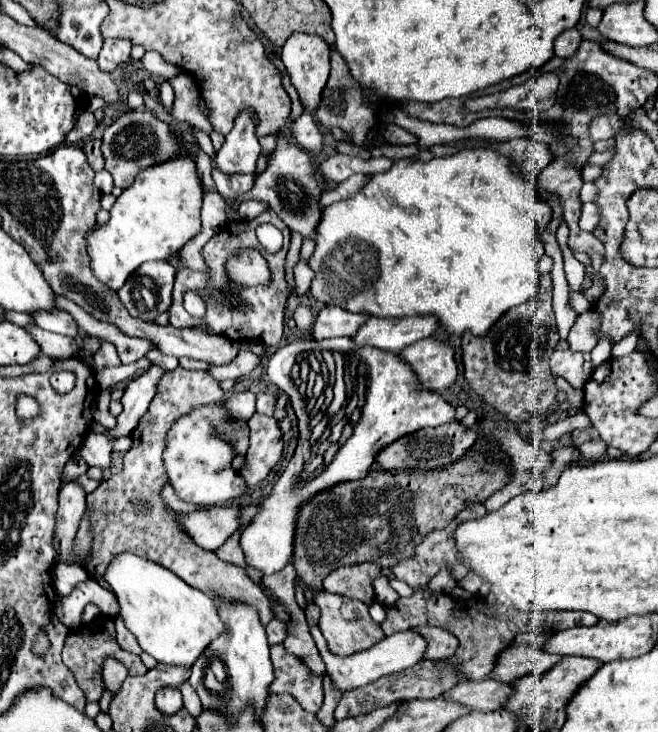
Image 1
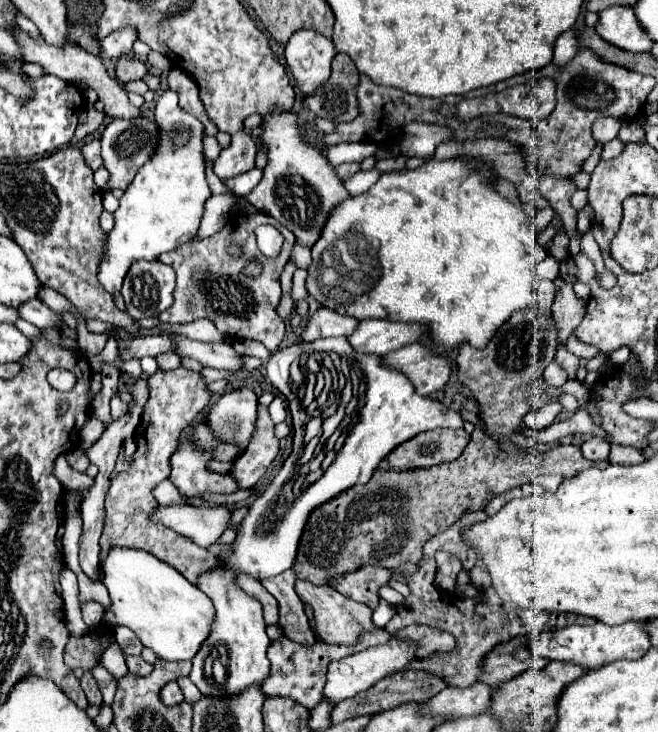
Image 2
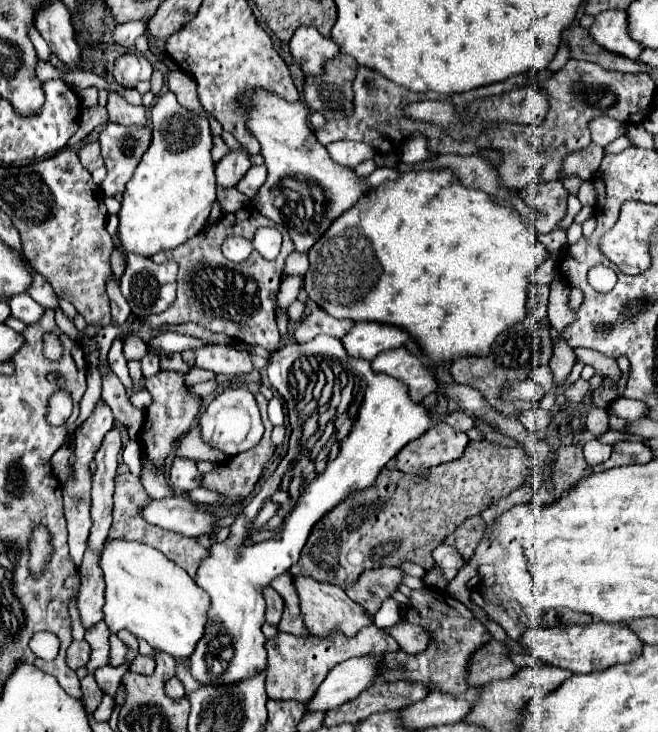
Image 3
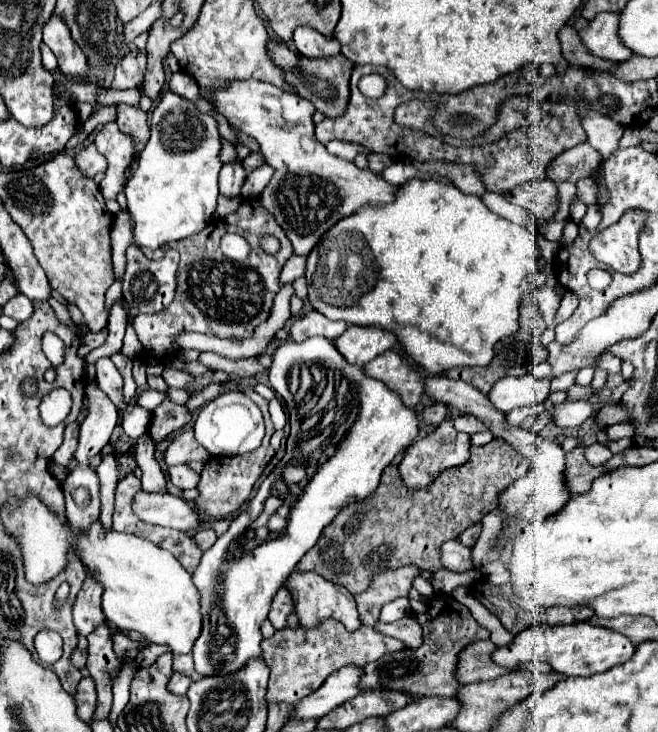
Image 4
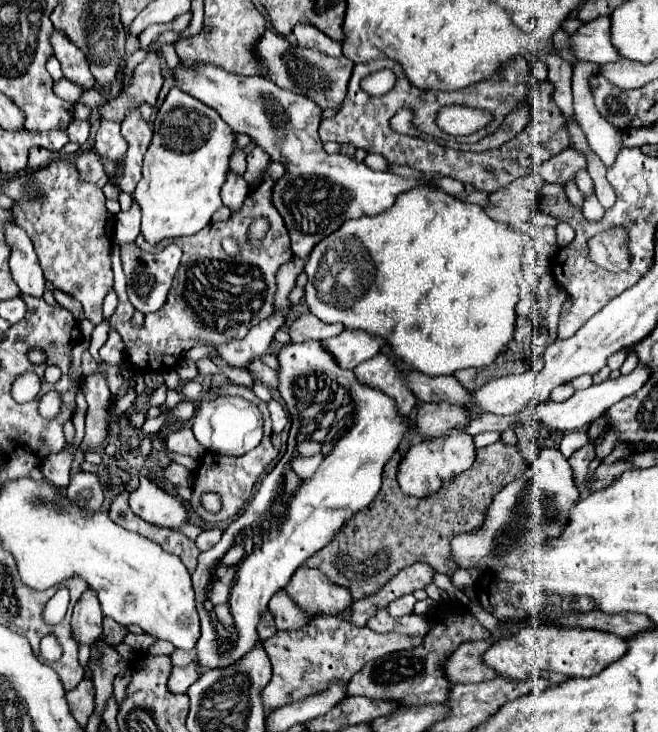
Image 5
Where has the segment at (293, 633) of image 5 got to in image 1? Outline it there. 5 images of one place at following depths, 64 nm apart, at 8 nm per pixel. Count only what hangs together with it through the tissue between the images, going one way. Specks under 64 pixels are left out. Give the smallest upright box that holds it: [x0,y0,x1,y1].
[270,644,322,714]

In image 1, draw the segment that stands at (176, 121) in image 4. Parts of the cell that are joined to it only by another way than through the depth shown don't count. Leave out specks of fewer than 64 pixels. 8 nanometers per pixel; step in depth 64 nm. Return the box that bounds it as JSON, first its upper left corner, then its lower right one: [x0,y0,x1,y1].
[88,82,204,292]

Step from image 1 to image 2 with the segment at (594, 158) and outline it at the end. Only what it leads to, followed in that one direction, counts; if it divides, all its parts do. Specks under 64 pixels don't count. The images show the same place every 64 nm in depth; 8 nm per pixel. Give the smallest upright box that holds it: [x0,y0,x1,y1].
[602,138,624,160]

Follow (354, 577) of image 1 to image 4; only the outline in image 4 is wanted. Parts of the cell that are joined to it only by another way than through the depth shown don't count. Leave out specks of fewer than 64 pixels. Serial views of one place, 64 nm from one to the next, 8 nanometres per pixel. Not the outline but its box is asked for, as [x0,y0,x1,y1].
[356,566,422,626]

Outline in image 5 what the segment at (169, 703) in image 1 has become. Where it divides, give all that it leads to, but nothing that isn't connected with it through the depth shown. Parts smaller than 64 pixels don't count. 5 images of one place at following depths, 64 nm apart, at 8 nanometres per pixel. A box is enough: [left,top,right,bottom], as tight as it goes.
[168,660,198,694]

